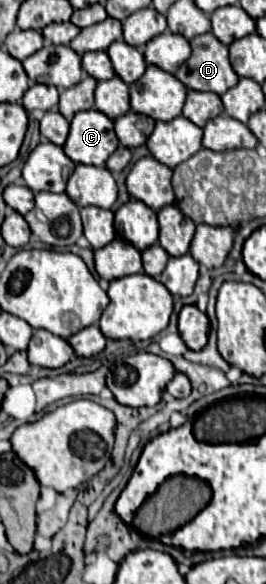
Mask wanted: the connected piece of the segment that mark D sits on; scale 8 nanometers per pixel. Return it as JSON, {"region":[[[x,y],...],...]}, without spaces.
{"region":[[[212,33],[194,37],[190,45],[190,59],[174,73],[174,77],[188,91],[212,91],[222,95],[238,83],[238,75],[228,59],[228,47],[222,45]]]}

